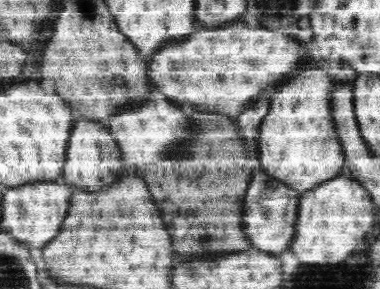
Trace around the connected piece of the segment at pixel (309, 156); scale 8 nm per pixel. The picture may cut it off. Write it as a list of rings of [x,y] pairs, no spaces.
[[[316,66],[294,74],[289,82],[272,93],[268,115],[260,126],[259,170],[302,192],[340,176],[346,160],[333,116],[332,98],[335,89],[336,84],[331,75]]]

